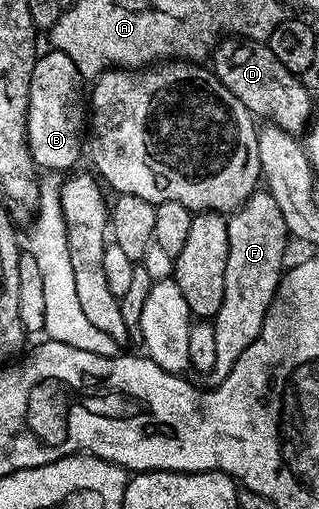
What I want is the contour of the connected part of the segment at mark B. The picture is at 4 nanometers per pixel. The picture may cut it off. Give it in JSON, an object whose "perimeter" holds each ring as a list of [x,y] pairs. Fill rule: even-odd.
{"perimeter":[[[49,50],[45,56],[40,55],[36,59],[30,80],[30,96],[27,99],[27,146],[36,167],[70,171],[73,168],[71,166],[78,160],[81,144],[83,142],[84,145],[85,142],[87,126],[87,102],[83,82],[83,75],[63,51]]]}

